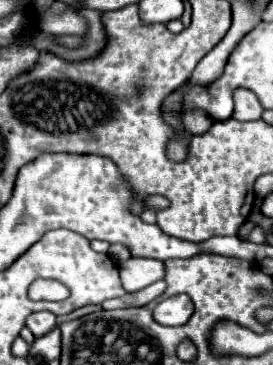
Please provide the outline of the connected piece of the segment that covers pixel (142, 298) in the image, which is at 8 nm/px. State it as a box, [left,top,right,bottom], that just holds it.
[102,283,166,309]

